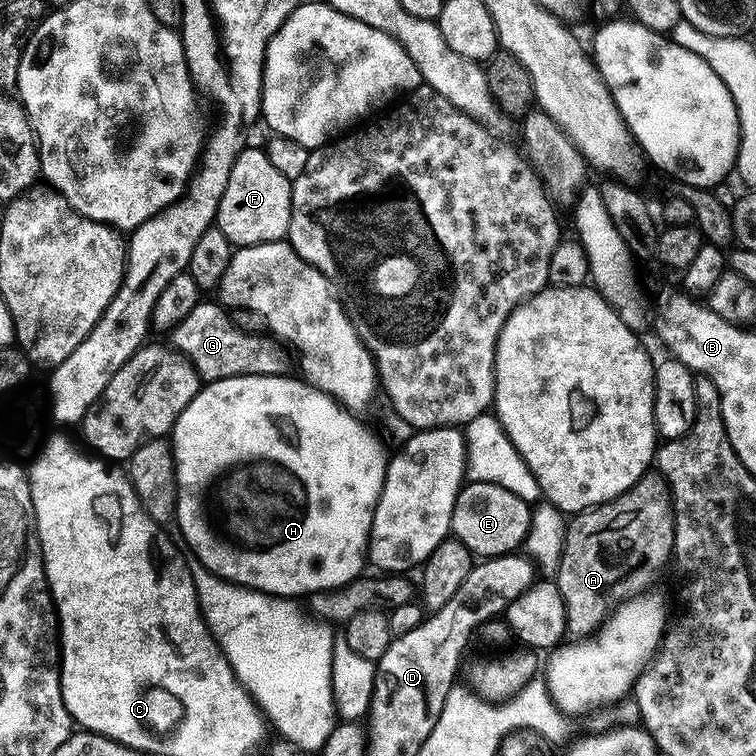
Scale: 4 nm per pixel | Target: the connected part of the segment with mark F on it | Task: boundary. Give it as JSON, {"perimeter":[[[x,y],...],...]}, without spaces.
{"perimeter":[[[246,146],[235,153],[233,160],[236,161],[228,172],[228,181],[222,184],[224,193],[216,211],[215,227],[234,246],[283,241],[292,217],[292,181],[270,162],[263,147]]]}

